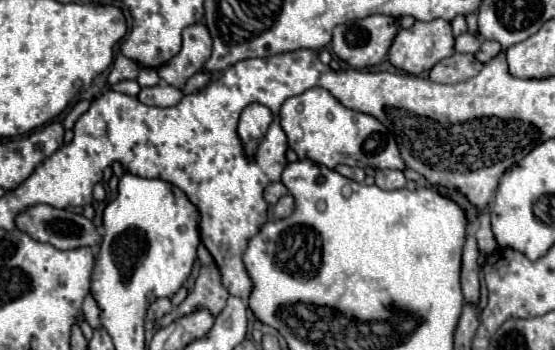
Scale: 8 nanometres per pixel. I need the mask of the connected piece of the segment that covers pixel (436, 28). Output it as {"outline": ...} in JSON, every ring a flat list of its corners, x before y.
{"outline":[[435,19,429,23,417,21,409,29,401,29,397,37,393,39,393,45,389,49,389,61,397,69,409,73,409,75,425,75,435,63,439,63,445,57,451,57,455,53,455,37,451,31,451,23,445,19]]}

